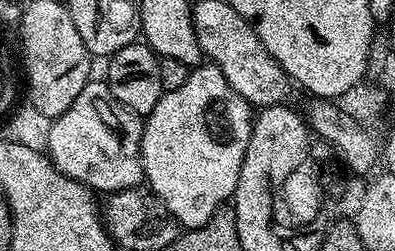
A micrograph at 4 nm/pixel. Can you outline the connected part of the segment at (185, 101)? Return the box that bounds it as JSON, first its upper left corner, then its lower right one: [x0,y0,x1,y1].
[142,62,252,229]

